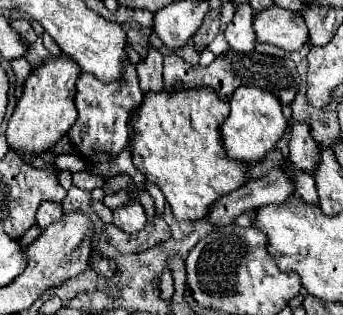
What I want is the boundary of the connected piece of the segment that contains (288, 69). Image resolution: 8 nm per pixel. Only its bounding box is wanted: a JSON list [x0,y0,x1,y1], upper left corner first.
[164,51,302,105]

